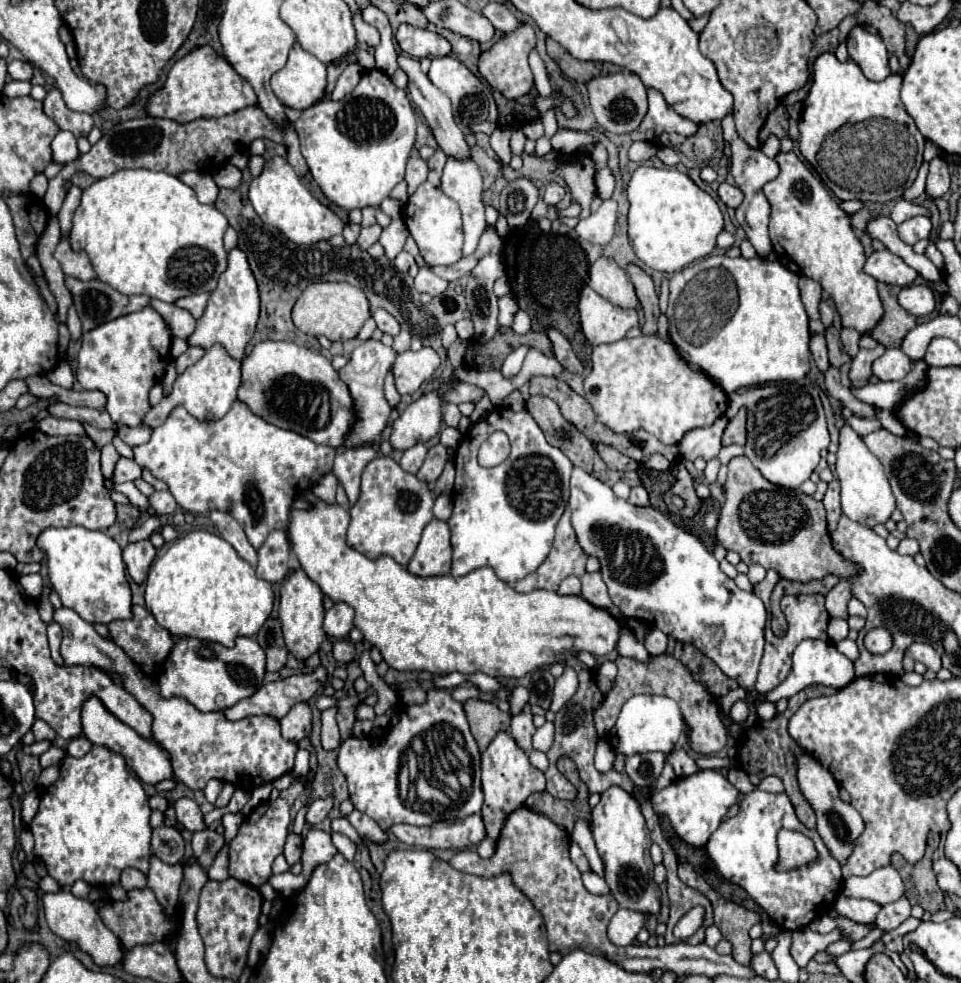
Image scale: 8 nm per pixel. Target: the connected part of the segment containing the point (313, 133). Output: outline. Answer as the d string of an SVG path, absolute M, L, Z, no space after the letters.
M367 70L361 76L357 88L347 98L339 102L327 98L303 110L293 128L299 136L301 152L309 164L313 180L319 184L331 204L343 210L361 210L365 206L377 208L381 200L387 198L391 190L403 180L405 164L415 144L415 114L411 110L411 100L407 98L407 92L397 88L381 70Z

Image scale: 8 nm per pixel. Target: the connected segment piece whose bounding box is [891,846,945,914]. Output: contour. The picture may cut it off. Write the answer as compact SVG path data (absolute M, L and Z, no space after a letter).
M929 846L925 856L911 866L899 854L893 854L891 866L903 876L907 900L935 914L939 910L945 910L945 902L943 902L943 890L937 886L935 874L931 870L931 856L933 856L933 846Z

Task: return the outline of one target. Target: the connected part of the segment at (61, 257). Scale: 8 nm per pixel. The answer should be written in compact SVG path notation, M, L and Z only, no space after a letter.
M61 240L57 250L55 250L55 258L59 260L61 264L61 270L67 274L67 276L73 276L77 280L95 280L97 274L87 258L85 252L73 252L71 246L69 246L69 240Z

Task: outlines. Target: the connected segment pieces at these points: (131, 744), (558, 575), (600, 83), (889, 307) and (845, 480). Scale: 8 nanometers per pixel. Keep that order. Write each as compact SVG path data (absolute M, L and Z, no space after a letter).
M91 696L91 698L85 700L81 718L83 718L83 732L85 732L85 736L87 736L93 744L105 746L105 748L109 748L111 752L121 754L121 756L125 758L127 766L139 776L141 782L155 786L155 784L161 782L161 780L173 778L171 762L169 762L169 758L163 754L163 750L161 750L155 742L151 742L151 740L139 736L133 728L129 728L127 724L123 724L121 720L117 720L117 718L101 704L99 698Z
M565 510L565 514L561 516L561 520L557 524L555 542L553 542L553 548L551 548L549 556L545 558L545 562L533 574L517 580L513 584L513 588L517 592L531 592L537 588L557 590L559 584L567 576L585 574L587 558L589 556L579 546L579 542L575 538L575 530L571 528L571 512Z
M615 72L609 76L597 76L587 82L591 110L597 118L597 124L613 134L633 132L643 116L647 114L647 88L643 86L641 78L633 72Z
M881 282L877 290L883 300L885 314L879 320L879 324L871 330L871 336L885 348L899 348L905 334L917 326L917 316L909 314L899 306L897 302L897 294L901 290L899 286L889 286Z
M845 424L839 434L835 472L837 472L837 480L841 482L841 506L851 520L869 528L889 520L891 512L895 510L895 498L893 498L889 480L883 472L881 462L869 452L863 438L849 424Z

